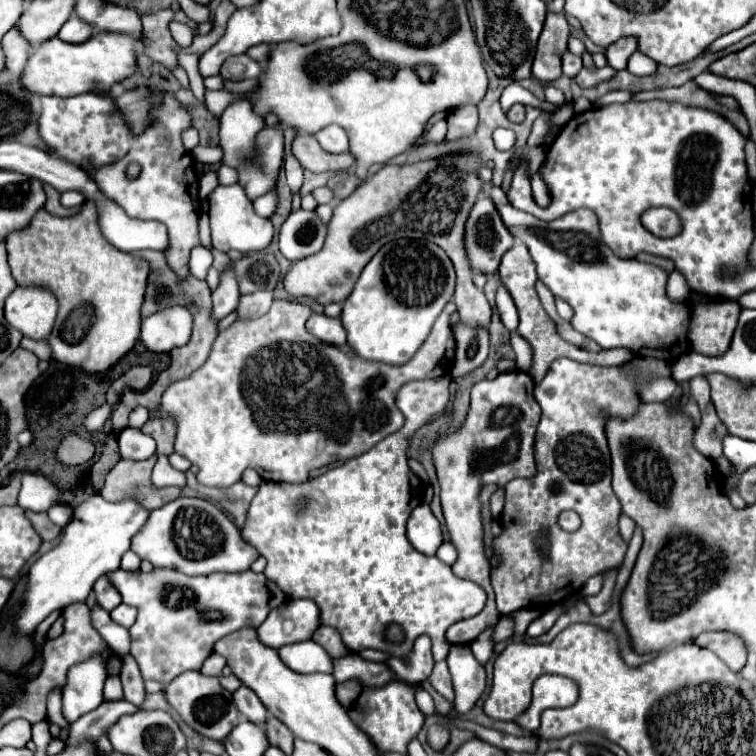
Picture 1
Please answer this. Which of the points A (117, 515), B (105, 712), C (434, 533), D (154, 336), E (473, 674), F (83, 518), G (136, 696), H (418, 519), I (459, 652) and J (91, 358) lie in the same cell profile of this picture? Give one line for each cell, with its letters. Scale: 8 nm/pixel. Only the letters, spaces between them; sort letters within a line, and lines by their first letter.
A F
B
C H
D
E I
G
J

